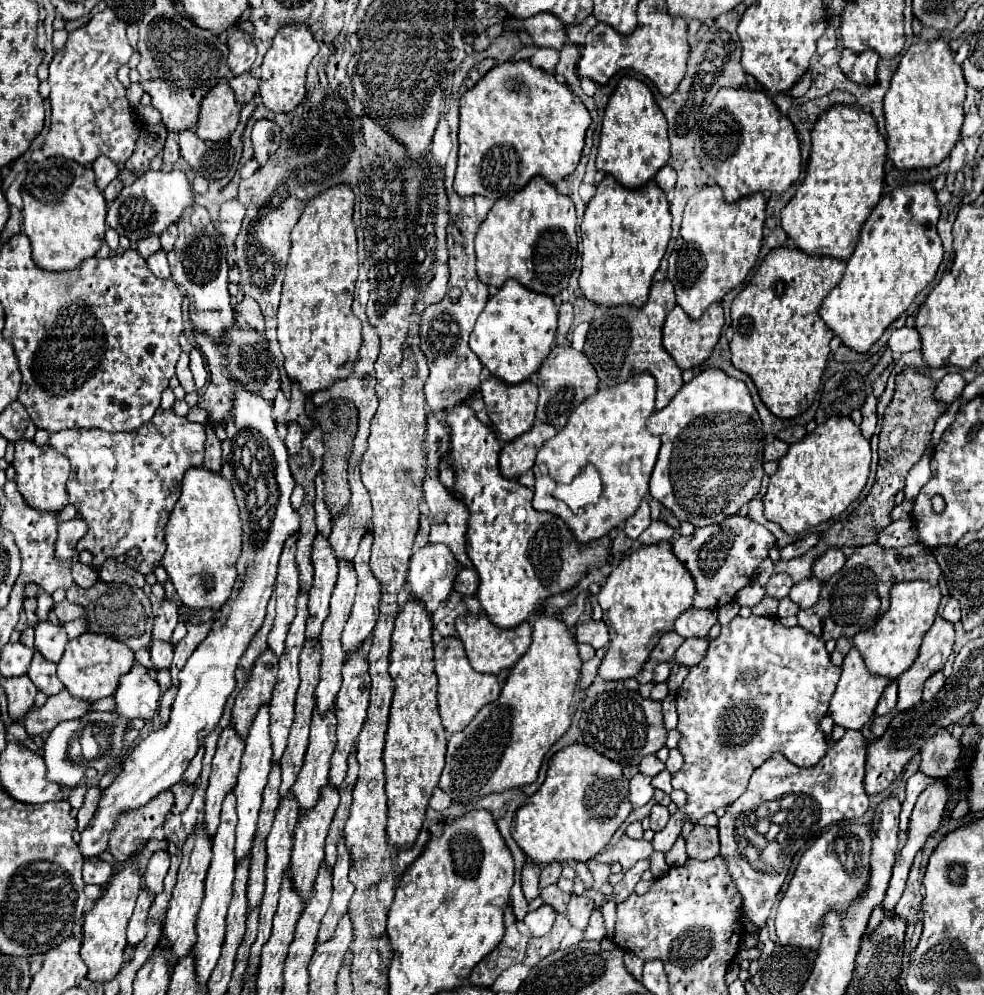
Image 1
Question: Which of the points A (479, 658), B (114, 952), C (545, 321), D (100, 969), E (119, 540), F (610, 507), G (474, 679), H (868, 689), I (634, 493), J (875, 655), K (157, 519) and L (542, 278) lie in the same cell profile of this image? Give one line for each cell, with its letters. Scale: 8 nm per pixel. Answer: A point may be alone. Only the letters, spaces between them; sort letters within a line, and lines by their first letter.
A
B D
C
E K
F I
G
H
J
L

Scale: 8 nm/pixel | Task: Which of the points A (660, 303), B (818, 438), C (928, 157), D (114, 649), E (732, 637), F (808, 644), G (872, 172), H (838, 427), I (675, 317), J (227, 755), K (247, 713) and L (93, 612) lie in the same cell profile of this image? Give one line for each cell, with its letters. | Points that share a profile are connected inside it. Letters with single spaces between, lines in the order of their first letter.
A
B H
C
D
E F
G
I
J
K
L

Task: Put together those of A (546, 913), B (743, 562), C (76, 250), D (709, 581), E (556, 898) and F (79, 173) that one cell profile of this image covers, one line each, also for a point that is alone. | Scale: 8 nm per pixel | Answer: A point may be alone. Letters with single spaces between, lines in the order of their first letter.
A
B D
C F
E

